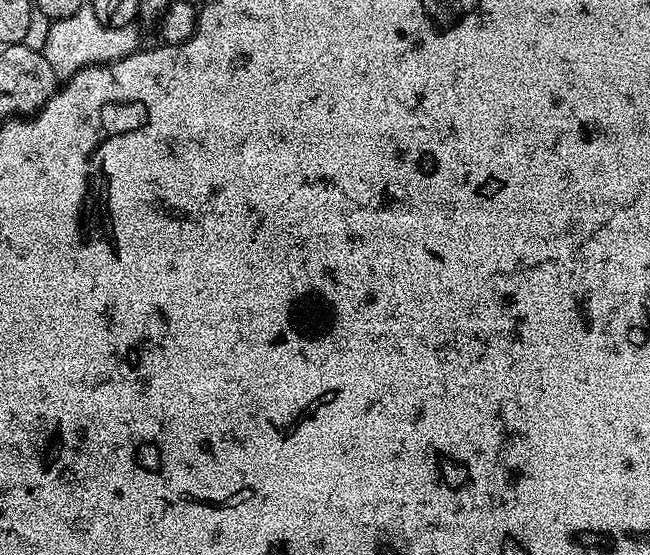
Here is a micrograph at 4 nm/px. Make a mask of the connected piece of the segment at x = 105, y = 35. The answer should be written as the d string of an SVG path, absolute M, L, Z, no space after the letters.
M91 6L82 10L74 10L70 18L58 18L47 25L48 33L44 36L42 51L46 62L50 62L50 70L61 81L67 82L78 70L89 68L95 64L109 64L111 60L121 60L141 47L139 27L136 24L126 26L106 26L99 21Z

